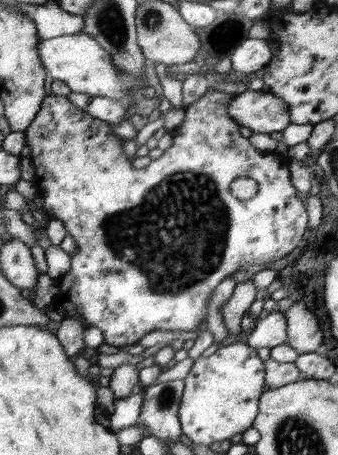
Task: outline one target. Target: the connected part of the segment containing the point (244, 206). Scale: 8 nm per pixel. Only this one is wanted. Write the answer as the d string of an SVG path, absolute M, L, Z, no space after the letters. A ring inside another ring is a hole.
M211 87L192 105L186 107L183 124L172 132L173 145L169 147L159 159L151 161L143 169L135 169L123 150L122 139L113 132L113 126L106 121L89 116L89 113L76 108L65 96L55 94L47 95L41 108L32 121L32 125L26 130L26 145L31 149L30 158L35 167L34 181L37 183L39 193L44 197L43 211L45 215L63 221L67 234L73 236L78 244L78 251L71 255L71 267L69 271L58 279L59 293L53 304L63 309L64 317L75 319L85 327L98 327L103 335L105 343L121 348L129 348L150 331L161 329L163 331L195 331L199 325L204 325L207 319L207 305L215 288L229 274L244 269L250 265L271 263L279 261L285 255L291 253L303 239L308 226L308 213L305 201L300 200L297 189L291 183L290 159L281 153L267 150L258 150L240 134L240 126L237 120L228 115L228 106L234 101L236 93L219 92ZM237 177L251 177L257 181L257 194L251 199L237 199L231 195L231 183Z

